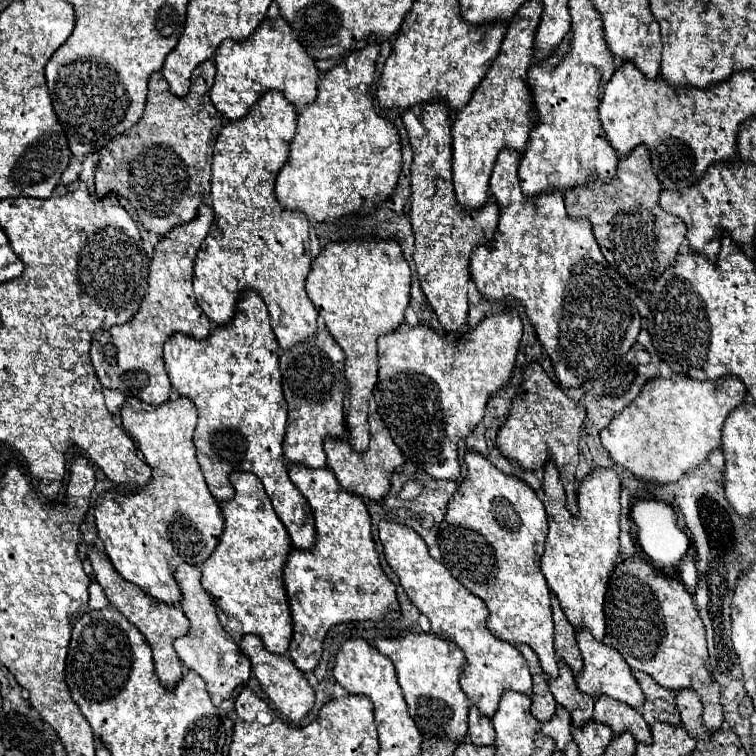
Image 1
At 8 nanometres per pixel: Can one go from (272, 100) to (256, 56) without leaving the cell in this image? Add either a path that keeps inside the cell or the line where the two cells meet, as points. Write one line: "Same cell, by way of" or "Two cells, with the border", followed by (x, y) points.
Two cells, with the border (225, 121), (242, 119), (267, 91), (272, 90), (283, 92), (289, 103), (292, 103), (297, 111)

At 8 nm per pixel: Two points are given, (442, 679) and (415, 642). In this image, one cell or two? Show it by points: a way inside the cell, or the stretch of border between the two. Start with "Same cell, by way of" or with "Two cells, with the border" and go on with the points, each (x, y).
Same cell, by way of (430, 663)

